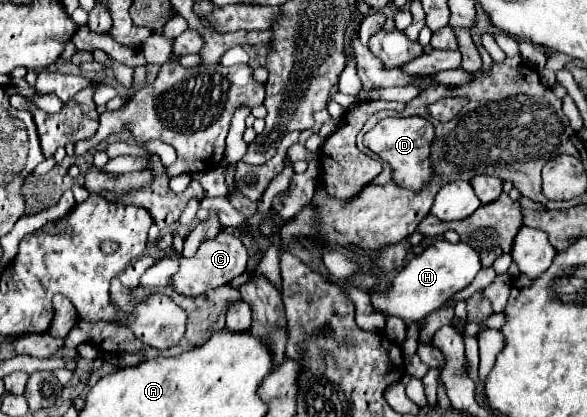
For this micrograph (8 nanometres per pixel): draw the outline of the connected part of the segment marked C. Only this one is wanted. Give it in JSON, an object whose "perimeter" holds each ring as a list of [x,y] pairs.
{"perimeter":[[[221,231],[215,239],[209,239],[209,241],[201,243],[193,257],[189,257],[189,259],[183,257],[181,259],[179,271],[173,277],[173,287],[175,287],[175,291],[179,291],[183,295],[189,295],[189,297],[201,295],[201,293],[209,291],[209,289],[215,289],[215,287],[221,287],[221,285],[229,283],[233,277],[237,277],[245,271],[247,257],[249,257],[249,251],[243,245],[243,241],[229,231]]]}

